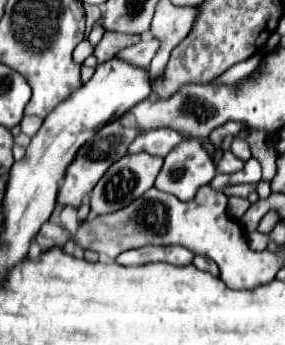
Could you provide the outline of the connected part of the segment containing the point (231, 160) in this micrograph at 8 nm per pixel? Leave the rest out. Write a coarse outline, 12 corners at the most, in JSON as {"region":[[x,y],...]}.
{"region":[[223,152],[217,170],[225,174],[239,172],[243,160],[233,152]]}

